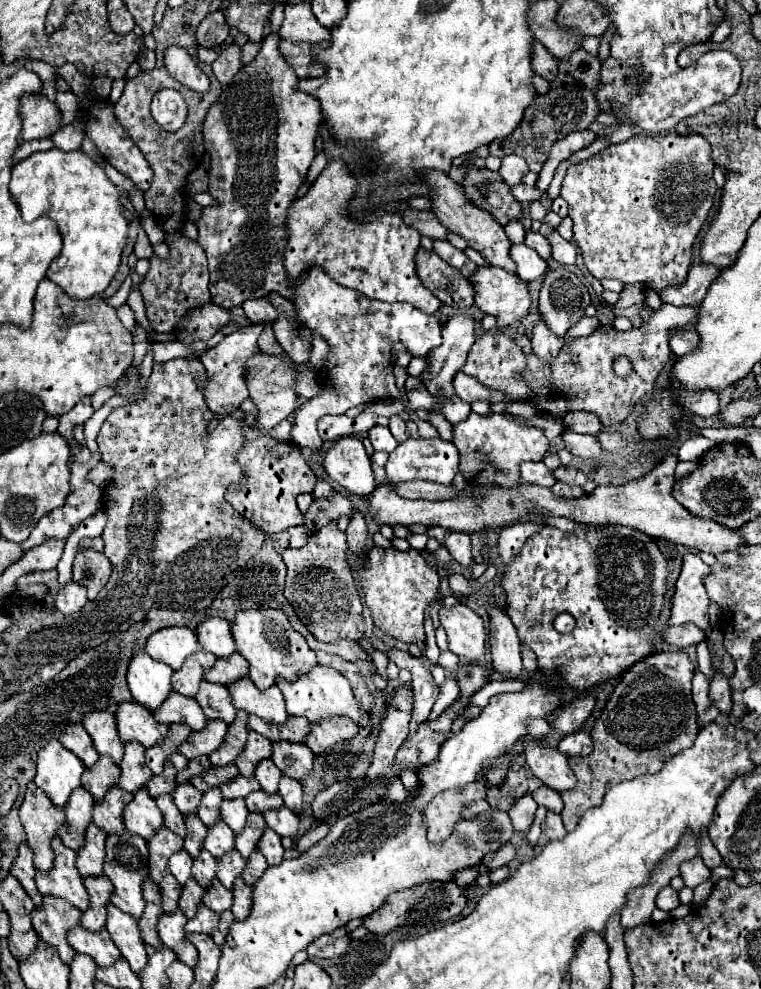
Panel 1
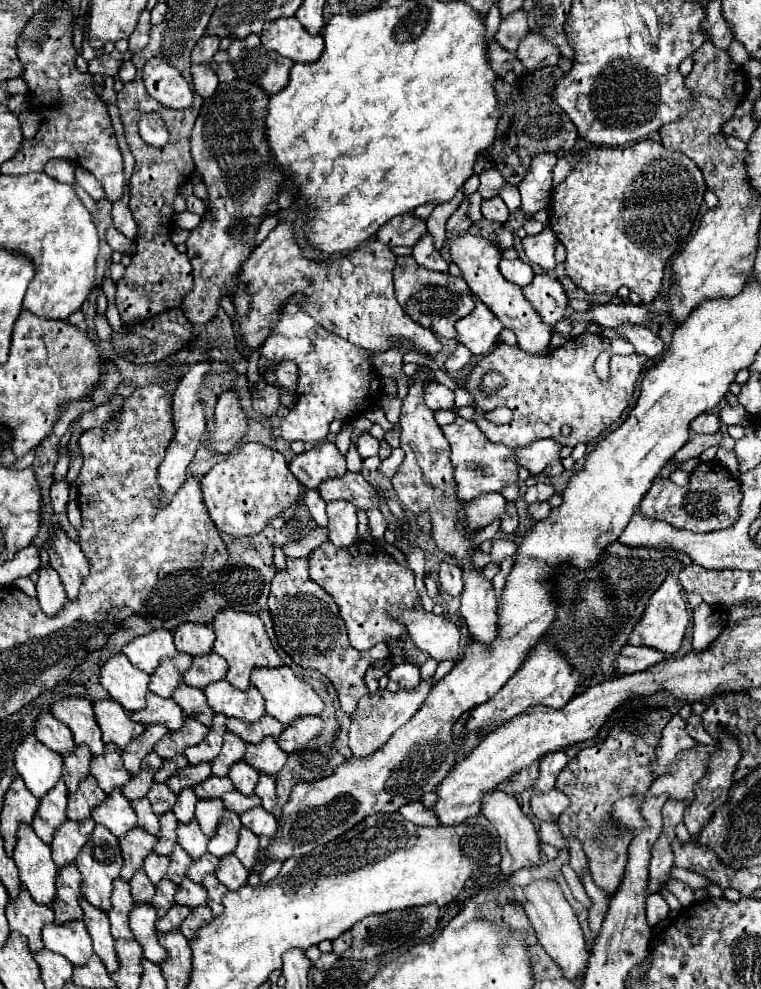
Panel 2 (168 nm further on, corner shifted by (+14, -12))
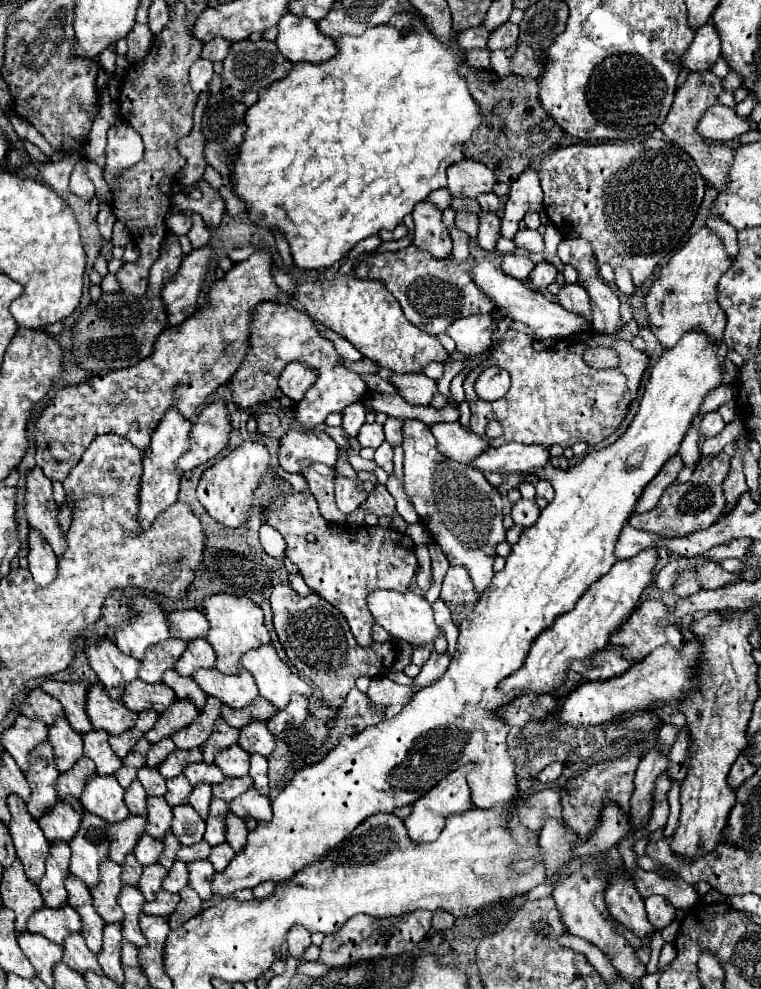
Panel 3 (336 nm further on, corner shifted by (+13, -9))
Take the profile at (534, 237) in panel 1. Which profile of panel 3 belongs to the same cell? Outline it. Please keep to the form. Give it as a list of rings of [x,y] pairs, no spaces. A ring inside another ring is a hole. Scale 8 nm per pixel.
[[[479,213],[479,231],[477,241],[485,251],[493,251],[499,241],[501,219],[495,213]]]

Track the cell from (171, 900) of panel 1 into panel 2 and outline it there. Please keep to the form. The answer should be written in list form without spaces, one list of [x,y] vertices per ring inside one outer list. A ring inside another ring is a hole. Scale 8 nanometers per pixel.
[[[142,870],[134,872],[130,886],[132,886],[132,898],[136,902],[150,902],[154,896],[154,890],[156,890],[154,884],[146,878],[146,874],[142,874]]]

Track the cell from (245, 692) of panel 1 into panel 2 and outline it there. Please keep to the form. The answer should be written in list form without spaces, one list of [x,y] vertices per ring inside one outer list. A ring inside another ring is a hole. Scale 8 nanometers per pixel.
[[[218,680],[208,684],[204,688],[204,694],[214,712],[242,718],[246,722],[256,722],[264,716],[264,702],[254,686],[250,686],[248,690],[238,690],[230,686],[230,682]]]

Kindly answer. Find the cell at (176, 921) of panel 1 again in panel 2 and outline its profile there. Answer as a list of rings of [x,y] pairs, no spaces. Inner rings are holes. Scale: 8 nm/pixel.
[[[134,904],[134,910],[130,910],[130,930],[134,934],[134,938],[138,940],[138,944],[142,946],[142,954],[154,962],[160,964],[166,960],[166,952],[162,950],[162,946],[158,946],[158,938],[156,938],[156,910],[152,910],[150,904]]]

